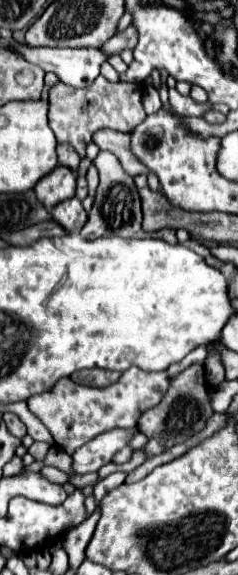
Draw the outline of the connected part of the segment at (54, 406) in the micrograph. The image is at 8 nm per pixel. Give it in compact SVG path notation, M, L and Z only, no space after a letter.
M205 347L193 349L183 361L171 365L171 369L165 369L163 373L147 373L141 369L127 369L127 373L123 373L123 377L115 385L101 387L101 389L85 389L85 385L77 385L71 379L63 379L63 381L59 381L59 385L55 385L55 389L51 389L47 393L33 395L27 401L27 405L29 405L29 411L51 431L55 443L71 455L83 443L91 441L93 437L97 437L105 431L135 427L139 413L143 413L143 409L155 407L155 403L159 403L159 399L163 399L163 395L167 393L169 381L183 369L187 369L195 363L203 363L205 355L207 355Z

